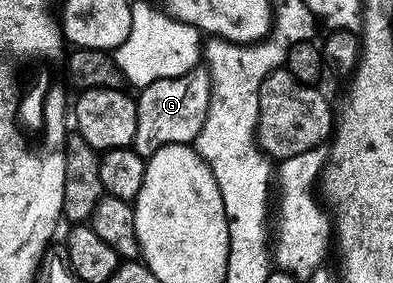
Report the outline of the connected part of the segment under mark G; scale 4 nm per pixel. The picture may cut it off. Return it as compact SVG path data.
M194 69L174 79L157 80L140 88L136 100L137 128L133 138L133 150L148 157L167 145L192 144L199 129L203 129L203 121L207 117L209 72L205 69Z

